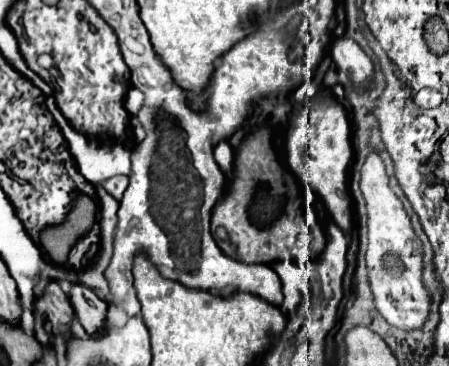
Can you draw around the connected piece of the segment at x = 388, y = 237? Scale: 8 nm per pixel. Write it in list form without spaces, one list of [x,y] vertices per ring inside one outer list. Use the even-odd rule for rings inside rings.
[[[370,154],[362,166],[362,180],[360,188],[368,206],[368,252],[366,252],[366,264],[368,264],[368,276],[370,286],[374,294],[374,304],[378,312],[386,318],[388,324],[400,328],[400,330],[420,330],[424,322],[428,320],[430,312],[430,294],[424,288],[422,282],[422,242],[414,234],[410,216],[406,214],[402,202],[390,188],[390,180],[386,174],[384,160],[380,154]]]

